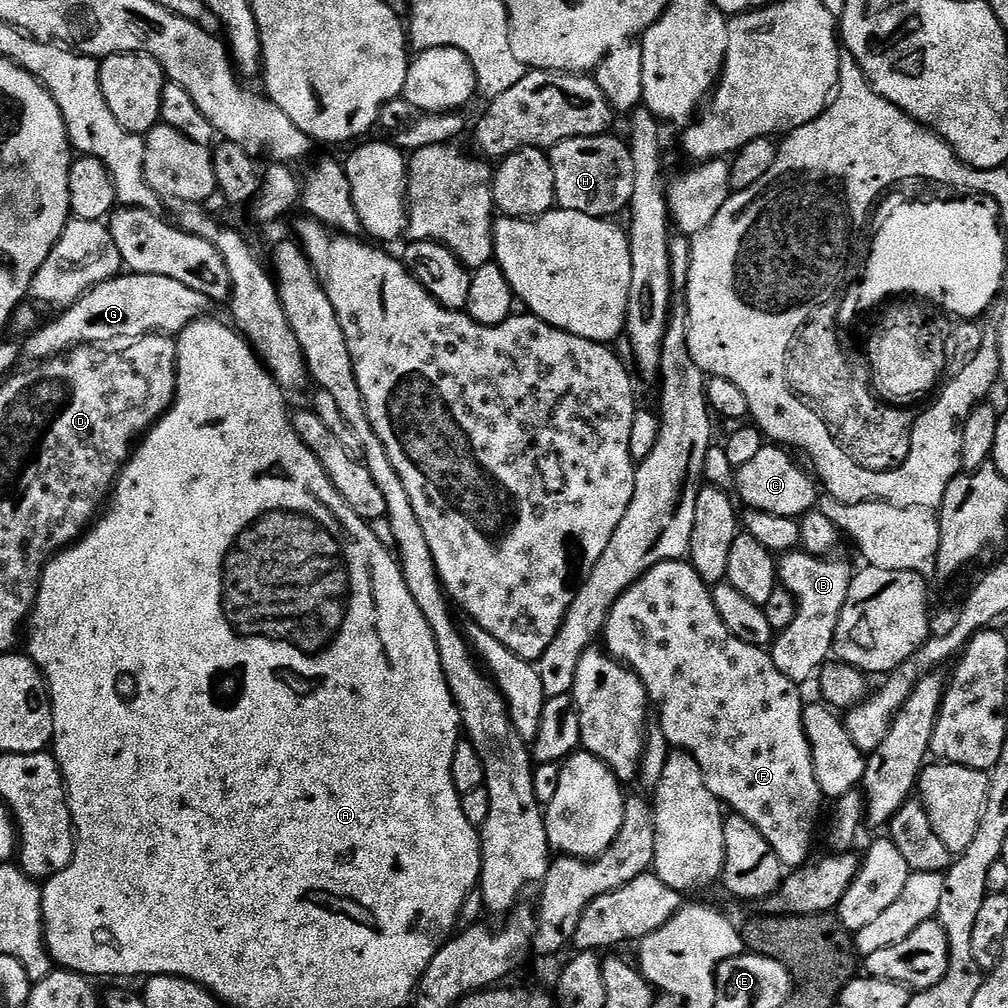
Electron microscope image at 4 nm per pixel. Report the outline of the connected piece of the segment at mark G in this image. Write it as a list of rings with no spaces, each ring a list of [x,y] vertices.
[[[120,274],[115,279],[102,281],[91,287],[76,303],[65,307],[57,320],[37,327],[23,341],[22,352],[29,361],[53,360],[73,348],[108,346],[111,340],[131,342],[153,334],[179,334],[196,320],[205,319],[214,308],[214,301],[198,290],[177,282],[174,278],[162,278],[162,274]]]

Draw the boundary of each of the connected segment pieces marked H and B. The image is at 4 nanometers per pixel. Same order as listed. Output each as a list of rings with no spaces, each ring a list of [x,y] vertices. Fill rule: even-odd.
[[[616,134],[591,136],[590,138],[566,138],[548,152],[554,166],[554,190],[556,203],[566,210],[578,210],[578,214],[590,214],[601,218],[616,218],[634,198],[634,161],[629,145]]]
[[[797,550],[781,555],[778,560],[779,583],[797,600],[796,617],[788,628],[783,629],[775,637],[774,643],[770,648],[770,655],[774,666],[778,666],[778,670],[782,670],[782,674],[786,678],[793,680],[798,686],[804,686],[804,683],[811,676],[813,679],[820,669],[829,663],[830,657],[833,655],[832,643],[834,642],[834,634],[838,626],[838,618],[842,614],[842,606],[846,606],[846,598],[848,597],[848,591],[852,585],[852,577],[854,575],[853,569],[848,569],[842,561],[836,559],[811,556],[809,552]]]

